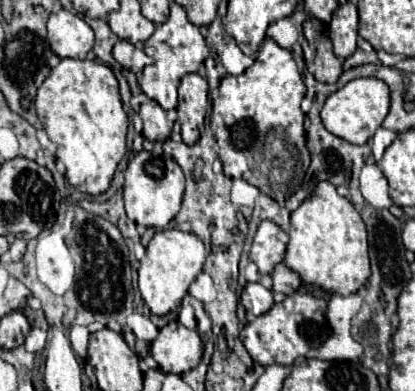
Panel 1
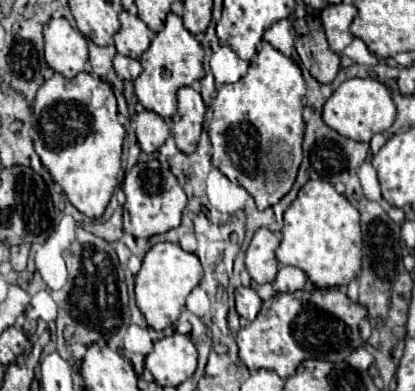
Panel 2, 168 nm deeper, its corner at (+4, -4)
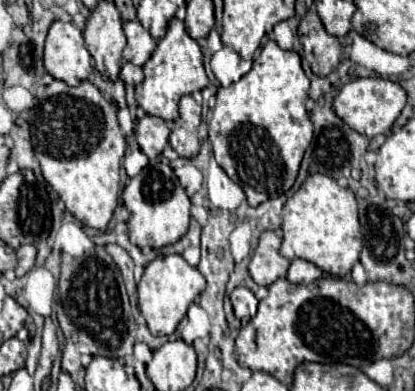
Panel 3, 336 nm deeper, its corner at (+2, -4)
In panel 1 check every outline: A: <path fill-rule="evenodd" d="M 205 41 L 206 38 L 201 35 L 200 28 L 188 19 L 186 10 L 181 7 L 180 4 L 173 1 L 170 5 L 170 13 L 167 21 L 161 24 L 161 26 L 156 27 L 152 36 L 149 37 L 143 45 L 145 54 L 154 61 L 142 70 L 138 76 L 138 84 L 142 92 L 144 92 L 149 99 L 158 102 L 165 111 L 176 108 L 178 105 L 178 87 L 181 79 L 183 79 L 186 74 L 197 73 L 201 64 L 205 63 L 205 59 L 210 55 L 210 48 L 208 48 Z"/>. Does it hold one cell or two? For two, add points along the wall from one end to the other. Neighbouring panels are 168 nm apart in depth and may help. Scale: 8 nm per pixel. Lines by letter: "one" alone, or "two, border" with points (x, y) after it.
A: one

